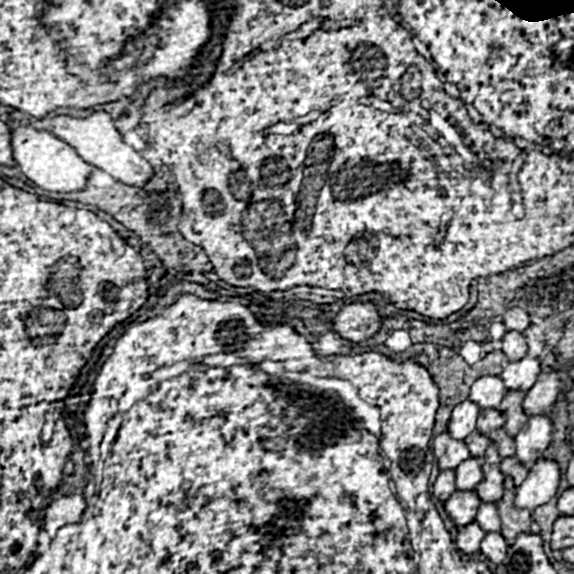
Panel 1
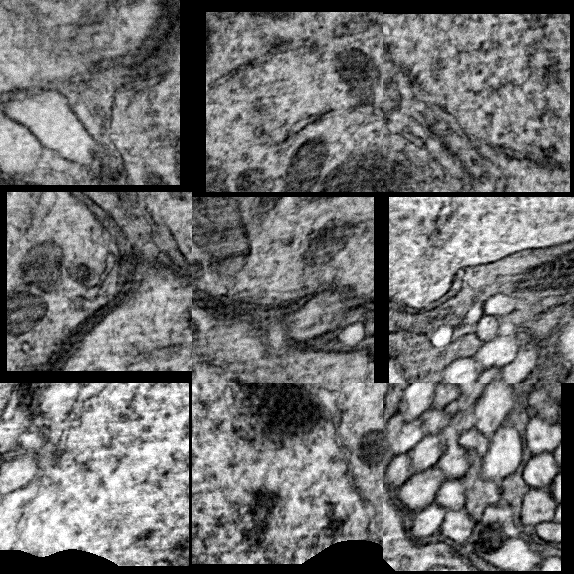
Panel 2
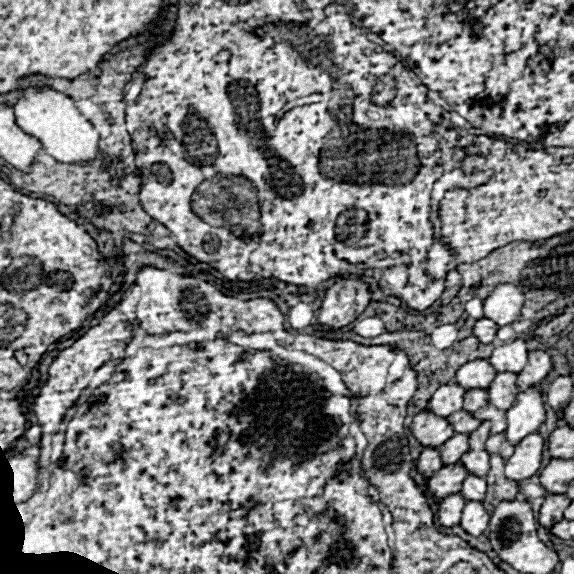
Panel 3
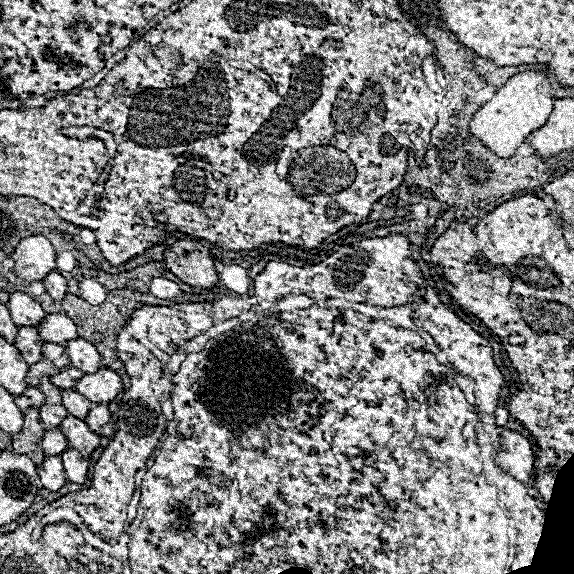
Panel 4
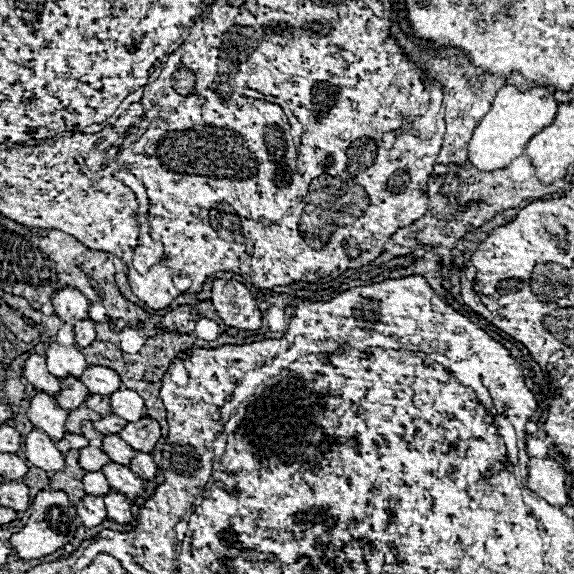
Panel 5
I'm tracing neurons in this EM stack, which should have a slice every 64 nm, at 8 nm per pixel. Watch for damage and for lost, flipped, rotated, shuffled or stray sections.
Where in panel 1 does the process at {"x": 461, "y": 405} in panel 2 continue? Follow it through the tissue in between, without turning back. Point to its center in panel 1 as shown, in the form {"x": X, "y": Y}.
{"x": 507, "y": 446}

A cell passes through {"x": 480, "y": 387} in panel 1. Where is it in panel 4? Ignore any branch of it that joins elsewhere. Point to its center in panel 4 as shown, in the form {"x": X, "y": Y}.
{"x": 58, "y": 329}

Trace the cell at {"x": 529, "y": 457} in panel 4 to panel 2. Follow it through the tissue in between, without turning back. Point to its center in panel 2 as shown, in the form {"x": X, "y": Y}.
{"x": 17, "y": 474}

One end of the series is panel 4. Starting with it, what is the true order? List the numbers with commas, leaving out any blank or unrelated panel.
4, 3, 5, 2, 1

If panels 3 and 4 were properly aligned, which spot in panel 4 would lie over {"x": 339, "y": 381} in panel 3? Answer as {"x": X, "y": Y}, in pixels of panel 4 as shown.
{"x": 196, "y": 346}

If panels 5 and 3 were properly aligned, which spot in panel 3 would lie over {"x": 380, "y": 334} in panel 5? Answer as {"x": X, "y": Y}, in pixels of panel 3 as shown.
{"x": 187, "y": 334}

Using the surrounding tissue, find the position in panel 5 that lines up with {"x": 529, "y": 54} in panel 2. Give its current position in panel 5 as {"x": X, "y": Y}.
{"x": 47, "y": 47}

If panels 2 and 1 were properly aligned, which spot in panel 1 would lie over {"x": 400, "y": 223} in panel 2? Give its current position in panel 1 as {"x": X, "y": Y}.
{"x": 408, "y": 230}

